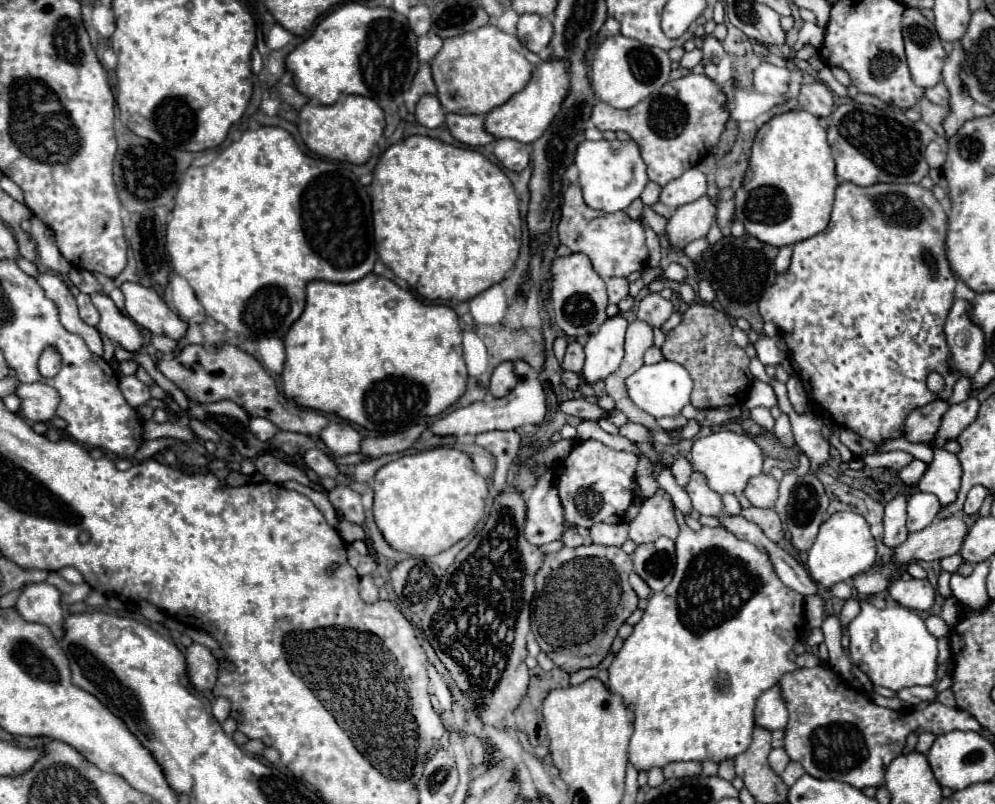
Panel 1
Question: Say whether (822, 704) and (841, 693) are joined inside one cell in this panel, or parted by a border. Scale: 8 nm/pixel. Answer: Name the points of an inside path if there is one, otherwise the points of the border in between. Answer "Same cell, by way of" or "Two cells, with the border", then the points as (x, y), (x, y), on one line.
Same cell, by way of (827, 697)

